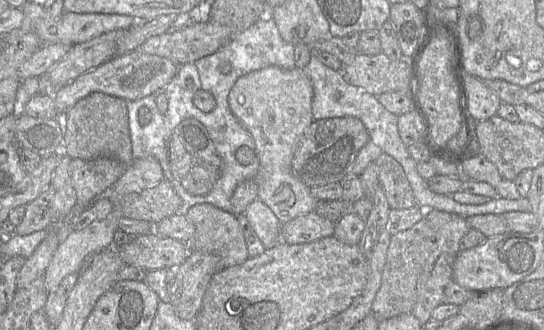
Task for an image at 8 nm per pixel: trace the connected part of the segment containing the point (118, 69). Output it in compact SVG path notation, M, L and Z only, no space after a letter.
M133 50L123 55L117 55L104 64L78 76L73 81L56 89L52 96L60 114L64 114L80 99L94 92L105 93L126 101L139 100L165 88L176 75L179 66L168 58Z

